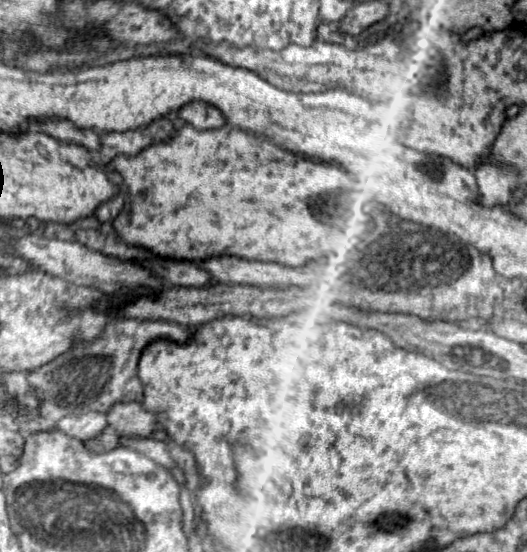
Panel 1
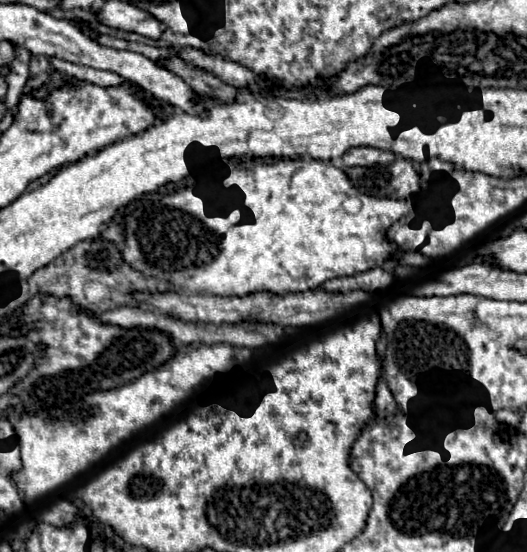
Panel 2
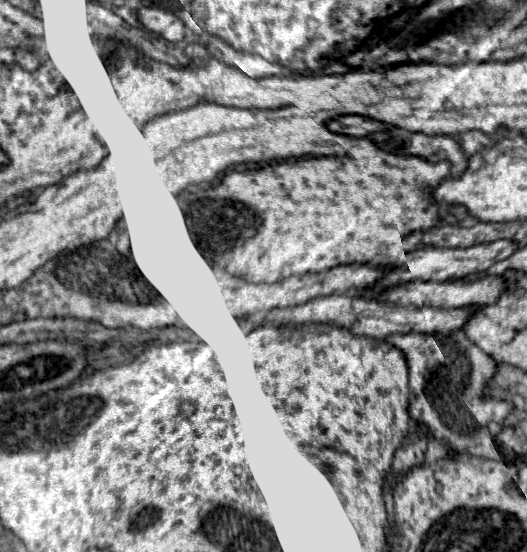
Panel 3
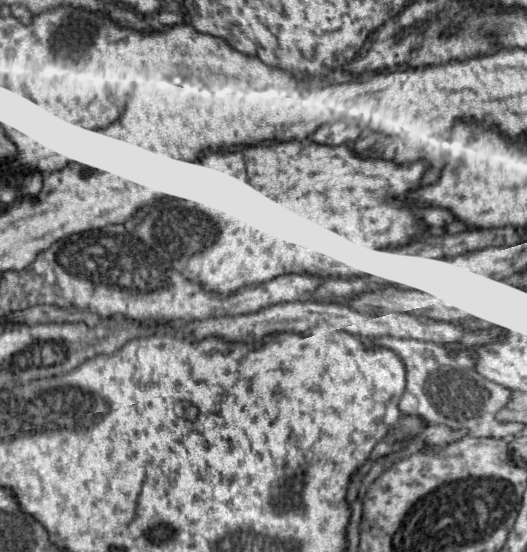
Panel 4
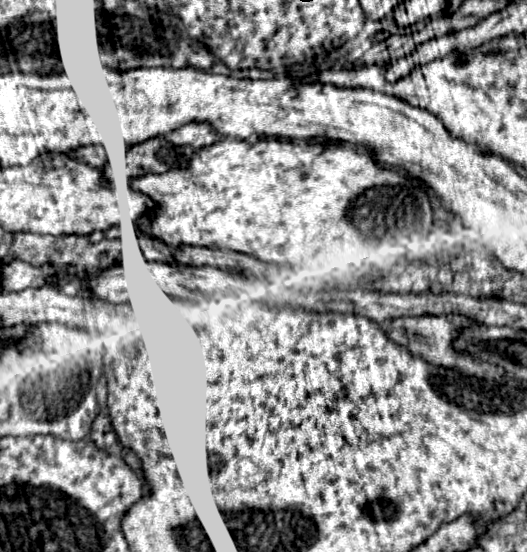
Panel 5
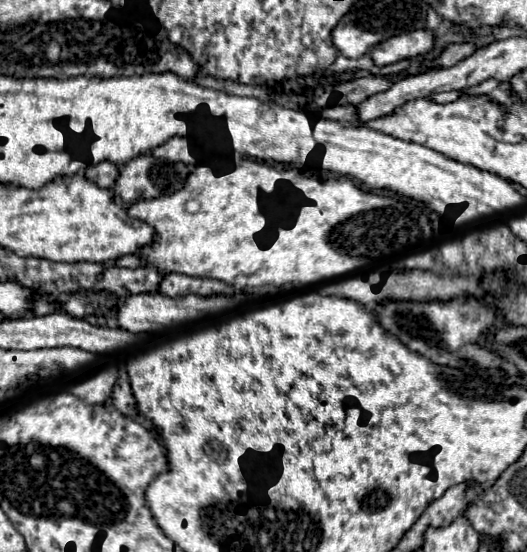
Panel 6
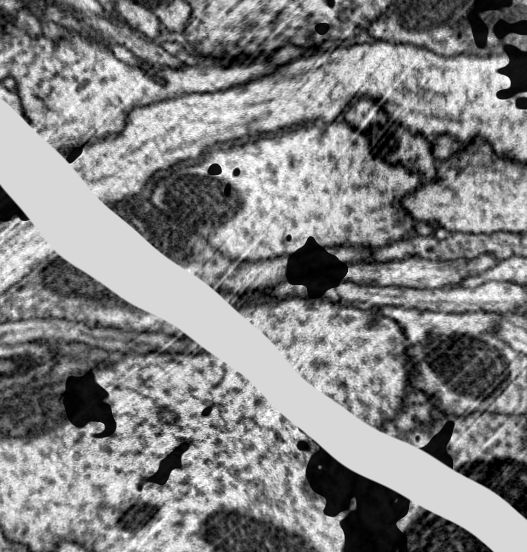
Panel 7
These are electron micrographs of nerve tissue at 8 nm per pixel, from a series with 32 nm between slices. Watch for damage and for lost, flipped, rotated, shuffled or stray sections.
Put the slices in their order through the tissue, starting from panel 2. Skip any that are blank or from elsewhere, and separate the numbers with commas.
2, 6, 5, 7, 3, 4, 1

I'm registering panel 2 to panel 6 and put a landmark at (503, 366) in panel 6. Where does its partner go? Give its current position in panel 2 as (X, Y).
(43, 379)

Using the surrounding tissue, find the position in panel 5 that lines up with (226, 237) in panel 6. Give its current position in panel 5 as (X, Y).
(238, 212)

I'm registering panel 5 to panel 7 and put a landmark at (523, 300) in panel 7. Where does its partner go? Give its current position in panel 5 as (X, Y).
(19, 310)

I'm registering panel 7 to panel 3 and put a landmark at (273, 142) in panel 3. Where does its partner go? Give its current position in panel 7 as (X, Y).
(263, 117)

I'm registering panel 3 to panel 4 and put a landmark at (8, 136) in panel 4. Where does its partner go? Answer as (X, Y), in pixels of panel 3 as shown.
(5, 150)

